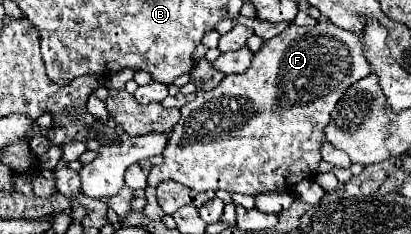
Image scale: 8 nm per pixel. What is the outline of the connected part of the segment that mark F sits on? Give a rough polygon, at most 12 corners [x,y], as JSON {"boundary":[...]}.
{"boundary":[[289,26],[197,92],[147,186],[291,192],[371,74],[353,32]]}

